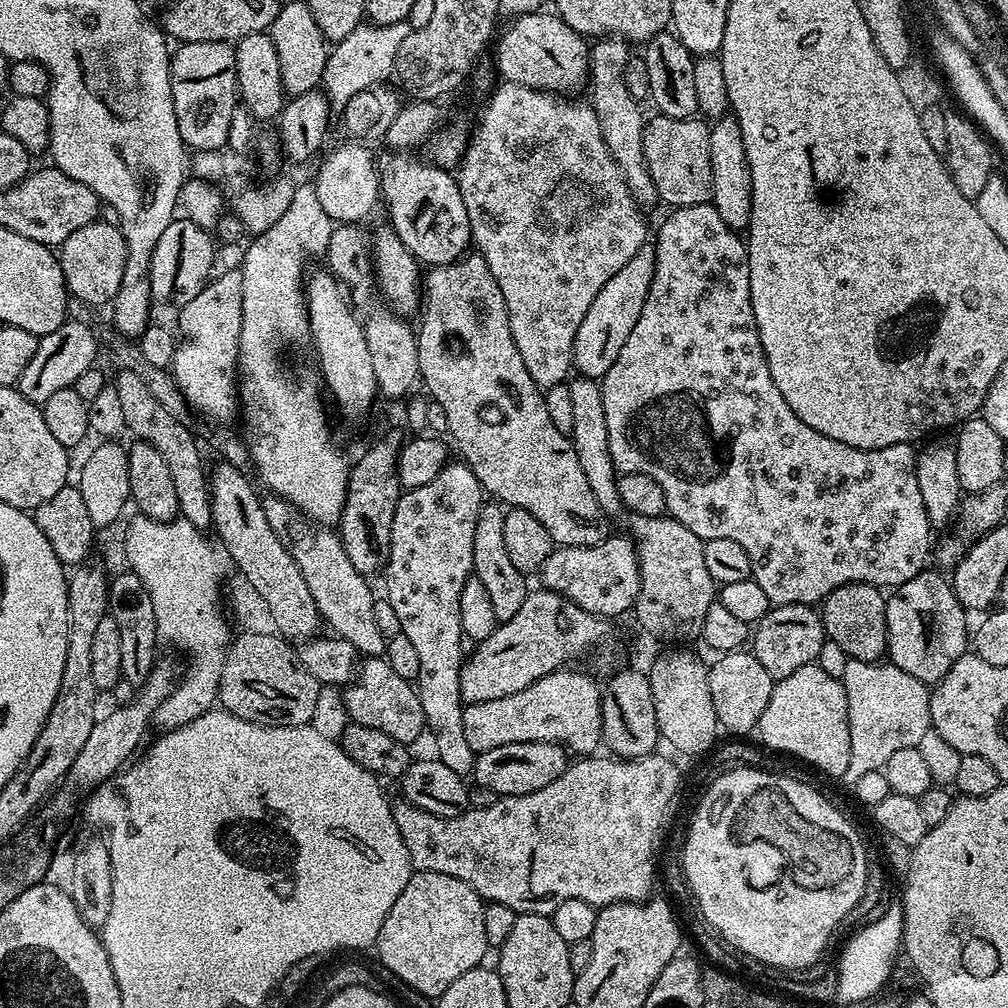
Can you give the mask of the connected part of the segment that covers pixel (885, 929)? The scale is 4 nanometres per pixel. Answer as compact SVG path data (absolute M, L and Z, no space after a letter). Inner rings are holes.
M894 898L884 914L870 924L859 927L844 946L836 961L838 1002L856 1004L868 998L873 999L887 982L896 956L899 957L904 937L904 903Z

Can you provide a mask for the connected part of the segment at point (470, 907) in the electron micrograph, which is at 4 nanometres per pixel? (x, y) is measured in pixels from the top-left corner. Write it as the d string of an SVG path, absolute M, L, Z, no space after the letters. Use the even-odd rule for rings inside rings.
M413 871L406 882L406 890L398 894L398 902L390 906L390 914L386 914L382 930L378 930L374 952L380 955L385 970L393 972L404 988L413 988L420 995L438 998L454 978L462 978L466 970L474 970L485 963L484 955L489 955L490 949L486 942L486 926L482 923L484 906L485 901L476 891L466 882L450 878L450 874Z

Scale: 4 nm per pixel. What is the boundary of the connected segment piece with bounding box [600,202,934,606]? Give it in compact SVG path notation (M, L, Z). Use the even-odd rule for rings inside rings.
M711 202L672 208L669 213L661 222L660 229L657 232L655 229L654 232L656 265L650 290L646 294L646 306L642 306L642 314L638 314L638 322L630 333L630 338L626 338L626 346L622 346L614 366L610 366L600 384L602 410L606 410L606 438L610 438L610 458L617 473L650 474L650 478L654 478L654 482L662 486L662 494L666 494L667 515L682 522L682 526L694 530L700 540L731 538L738 542L738 546L742 546L742 550L750 554L751 579L756 580L758 586L762 586L769 605L816 606L831 592L838 590L838 586L874 584L881 590L895 590L910 582L910 578L925 571L927 564L924 563L930 560L930 549L934 544L928 523L928 511L926 506L922 506L922 490L918 490L917 449L912 444L895 444L885 448L862 450L846 446L846 442L826 438L826 434L818 434L818 430L806 426L806 422L802 422L802 418L798 418L798 414L794 414L794 410L786 406L786 398L778 394L778 386L774 386L774 378L770 378L770 366L758 338L754 306L750 302L748 246L741 233L722 222L722 217L718 210L714 210Z

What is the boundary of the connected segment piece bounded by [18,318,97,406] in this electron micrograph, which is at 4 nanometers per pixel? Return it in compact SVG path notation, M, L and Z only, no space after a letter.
M69 318L58 330L39 337L34 350L34 358L30 358L30 366L22 370L18 381L18 391L32 404L43 406L46 398L57 390L66 390L78 382L78 377L90 370L96 363L96 336L87 323Z

